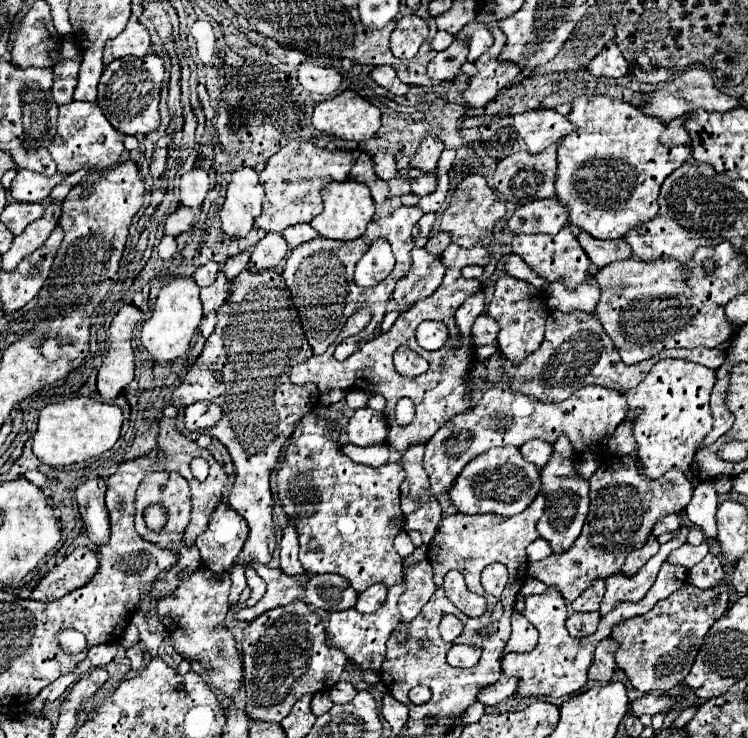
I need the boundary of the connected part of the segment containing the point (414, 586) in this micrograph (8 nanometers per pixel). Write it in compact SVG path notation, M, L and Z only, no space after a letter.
M421 560L417 564L407 566L403 584L407 588L399 598L399 612L401 612L403 622L411 622L427 604L431 594L437 590L437 586L433 584L431 564L427 560Z

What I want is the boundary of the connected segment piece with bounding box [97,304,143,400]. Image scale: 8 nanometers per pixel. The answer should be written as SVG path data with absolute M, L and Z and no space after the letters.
M125 304L109 326L109 354L97 374L97 390L105 400L119 396L121 390L133 380L135 358L131 338L139 322L143 322L141 310Z

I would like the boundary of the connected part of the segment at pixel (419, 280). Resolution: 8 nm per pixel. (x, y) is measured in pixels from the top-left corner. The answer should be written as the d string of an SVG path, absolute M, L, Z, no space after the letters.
M413 248L413 264L407 276L397 280L393 298L401 306L411 306L413 302L427 298L437 290L445 276L445 266L439 256L429 254L425 248Z

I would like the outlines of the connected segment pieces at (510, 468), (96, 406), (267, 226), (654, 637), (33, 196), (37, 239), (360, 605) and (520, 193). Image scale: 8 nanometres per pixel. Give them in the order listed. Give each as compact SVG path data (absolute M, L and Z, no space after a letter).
M501 446L501 448L489 448L463 468L463 472L457 476L457 480L449 490L449 498L463 514L493 512L501 516L513 516L523 512L539 492L541 492L541 480L537 466L529 464L521 456L519 448Z
M71 398L49 404L41 410L37 432L33 436L33 454L49 466L69 466L109 450L121 432L123 412L115 404L97 402L93 398Z
M289 142L269 158L265 170L259 174L259 180L261 180L261 186L265 188L267 198L265 198L261 216L255 220L255 228L261 228L265 232L281 232L287 226L293 226L299 222L311 222L323 208L321 196L319 196L321 188L329 182L347 180L351 166L353 166L353 156L349 150L327 150L327 148L317 148L311 142Z
M725 582L709 590L683 584L673 596L659 600L647 614L629 618L613 628L611 640L619 644L615 652L617 666L627 672L631 686L637 690L671 690L689 674L705 632L727 608L729 586Z
M19 170L17 176L11 182L11 190L9 194L13 196L13 200L17 202L41 202L49 196L49 192L67 178L65 172L57 172L55 176L47 178L41 176L37 172L29 172L29 170Z
M49 204L41 220L29 224L19 236L13 238L11 248L1 256L1 270L13 272L25 256L35 252L45 242L45 238L51 234L51 230L57 226L59 216L61 216L61 206Z
M381 584L369 586L365 592L359 594L357 604L355 604L355 610L361 612L361 614L377 612L377 610L383 606L385 596L387 596L387 586L381 586Z
M551 144L547 150L539 154L529 154L529 152L515 152L507 158L503 158L497 164L497 170L493 174L493 188L499 192L503 200L509 200L517 206L533 202L533 200L543 200L543 198L553 198L555 196L555 180L557 180L557 144Z

